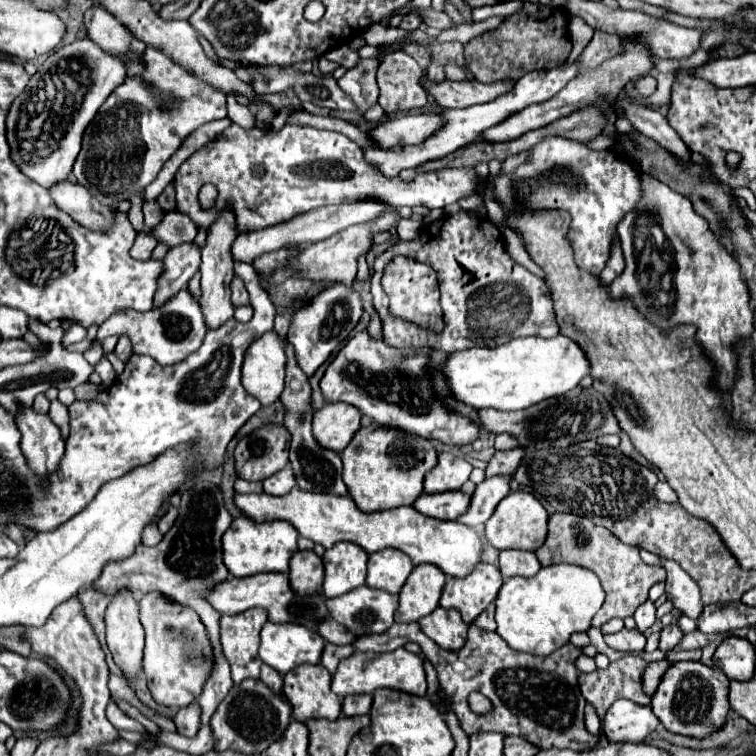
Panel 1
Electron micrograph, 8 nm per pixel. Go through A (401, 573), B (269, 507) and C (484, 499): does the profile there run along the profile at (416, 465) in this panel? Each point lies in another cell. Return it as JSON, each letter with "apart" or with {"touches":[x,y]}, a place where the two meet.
{"A":"apart","B":{"touches":[374,511]},"C":"apart"}

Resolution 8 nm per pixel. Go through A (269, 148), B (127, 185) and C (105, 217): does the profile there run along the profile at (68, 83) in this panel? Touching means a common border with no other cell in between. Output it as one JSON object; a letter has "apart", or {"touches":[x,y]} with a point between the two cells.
{"A":"apart","B":{"touches":[90,122]},"C":{"touches":[58,182]}}

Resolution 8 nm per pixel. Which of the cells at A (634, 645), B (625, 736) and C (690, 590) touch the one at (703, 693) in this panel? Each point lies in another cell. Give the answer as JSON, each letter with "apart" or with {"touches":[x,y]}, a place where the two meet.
{"A":"apart","B":{"touches":[654,714]},"C":"apart"}

